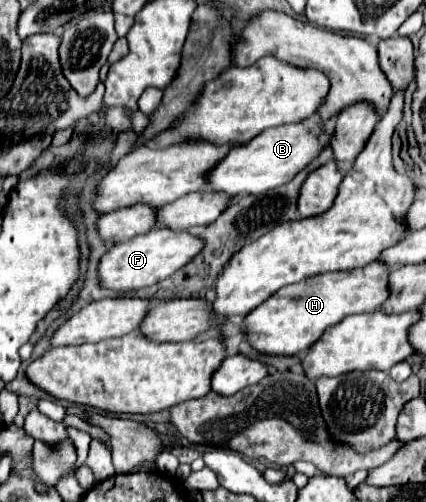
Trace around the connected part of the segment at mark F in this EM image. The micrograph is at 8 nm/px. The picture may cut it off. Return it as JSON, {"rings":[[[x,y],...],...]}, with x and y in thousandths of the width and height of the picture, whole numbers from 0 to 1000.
{"rings":[[[357,454],[343,466],[329,466],[319,474],[291,478],[268,486],[249,498],[249,506],[230,522],[230,558],[235,570],[277,578],[277,582],[315,582],[343,570],[362,570],[376,558],[390,558],[404,550],[418,534],[427,534],[437,522],[446,522],[465,502],[474,498],[474,478],[432,466],[408,462],[394,454]]]}

